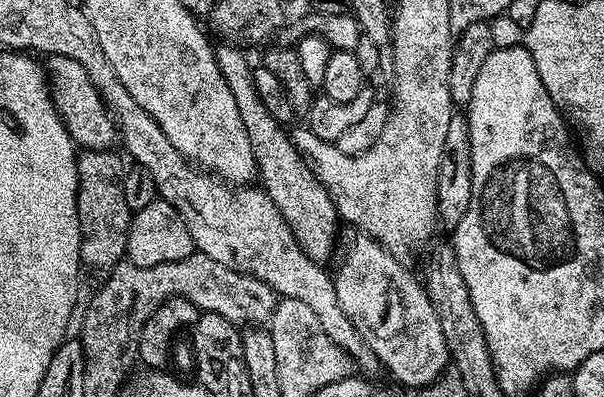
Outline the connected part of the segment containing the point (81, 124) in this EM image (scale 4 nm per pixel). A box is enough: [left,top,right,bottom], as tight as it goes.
[45,54,117,150]

